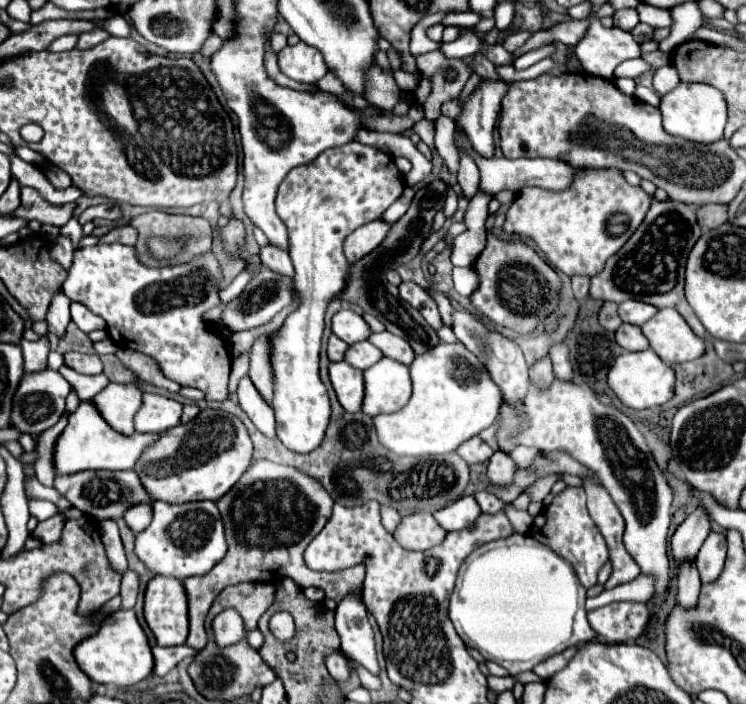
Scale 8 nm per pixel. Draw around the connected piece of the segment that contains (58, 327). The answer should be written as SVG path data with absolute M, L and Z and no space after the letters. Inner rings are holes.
M62 291L54 295L52 305L50 305L50 311L46 315L46 321L50 323L48 325L48 331L50 333L54 333L58 337L64 337L66 325L70 323L70 299Z

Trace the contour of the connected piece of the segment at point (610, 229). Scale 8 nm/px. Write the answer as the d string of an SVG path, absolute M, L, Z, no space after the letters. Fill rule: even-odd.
M578 169L574 185L562 193L538 187L520 189L506 211L502 231L525 241L542 253L554 269L568 277L594 277L604 269L606 259L612 257L644 221L650 201L652 197L646 195L642 187L626 185L620 169Z

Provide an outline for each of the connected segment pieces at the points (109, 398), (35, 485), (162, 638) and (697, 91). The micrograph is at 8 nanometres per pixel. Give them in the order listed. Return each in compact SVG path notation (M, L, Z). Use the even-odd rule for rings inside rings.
M110 383L94 397L94 403L110 427L124 435L134 433L132 419L142 405L142 389L138 385Z
M24 467L24 475L26 475L26 491L28 491L28 499L48 499L54 501L62 511L66 509L66 503L62 503L62 493L58 493L52 487L44 487L38 483L38 479L34 477L30 467Z
M156 575L146 589L144 617L158 645L182 645L188 637L188 599L180 579Z
M678 83L676 89L662 97L660 111L664 119L664 129L670 135L678 135L698 143L714 143L722 139L728 117L728 105L724 95L706 83Z

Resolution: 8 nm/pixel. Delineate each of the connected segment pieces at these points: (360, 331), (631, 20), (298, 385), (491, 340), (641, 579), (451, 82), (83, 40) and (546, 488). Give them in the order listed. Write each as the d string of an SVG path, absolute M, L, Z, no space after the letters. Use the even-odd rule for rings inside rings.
M338 311L332 319L332 331L348 345L354 345L358 341L366 341L372 333L368 323L354 311Z
M632 8L618 10L612 18L614 26L625 31L631 31L640 22L636 9Z
M350 141L342 147L326 149L320 153L310 165L300 165L292 169L282 181L276 195L276 213L286 223L290 233L290 257L296 269L296 291L302 297L302 305L290 313L280 329L280 335L272 343L272 367L274 367L274 413L276 413L276 429L278 439L296 453L312 453L322 445L322 437L326 435L326 427L330 423L330 397L326 385L320 379L320 341L324 333L324 313L326 305L344 287L346 269L350 263L342 253L344 239L360 225L380 219L382 213L402 195L404 179L396 169L390 155L362 145L358 141Z
M452 303L452 331L488 367L490 377L494 379L496 385L500 385L500 389L504 393L504 401L508 401L508 403L522 401L522 397L526 395L526 389L528 389L528 365L524 361L520 347L510 337L506 337L498 331L486 329L482 321L478 321L468 311L456 307L454 303Z
M638 575L634 581L618 585L614 589L604 589L598 597L586 601L586 609L600 609L602 605L610 605L614 601L642 601L654 595L654 577Z
M440 51L420 55L416 57L416 63L422 77L432 83L432 91L428 95L428 119L434 121L440 115L442 103L454 101L460 95L472 69L462 59L448 59Z
M92 29L88 33L80 34L80 41L78 41L78 49L90 49L98 43L102 43L104 39L108 39L110 35L104 29Z
M552 473L552 475L548 475L548 477L538 479L536 485L532 485L532 487L528 489L528 493L532 495L532 501L540 501L540 499L544 499L544 497L550 493L552 485L554 485L556 481L560 481L560 477L562 477L560 473Z

